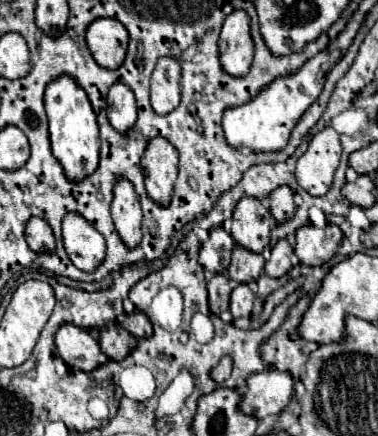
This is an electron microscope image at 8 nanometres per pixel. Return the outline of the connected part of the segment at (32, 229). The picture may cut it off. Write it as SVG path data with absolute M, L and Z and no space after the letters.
M32 218L26 224L26 242L28 246L38 252L38 254L46 254L46 252L54 252L56 244L54 244L54 234L52 228L48 226L46 220L42 218Z

